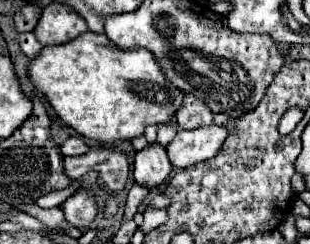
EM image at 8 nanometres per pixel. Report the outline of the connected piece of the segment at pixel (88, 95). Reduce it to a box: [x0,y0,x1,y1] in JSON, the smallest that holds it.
[29,31,183,143]

